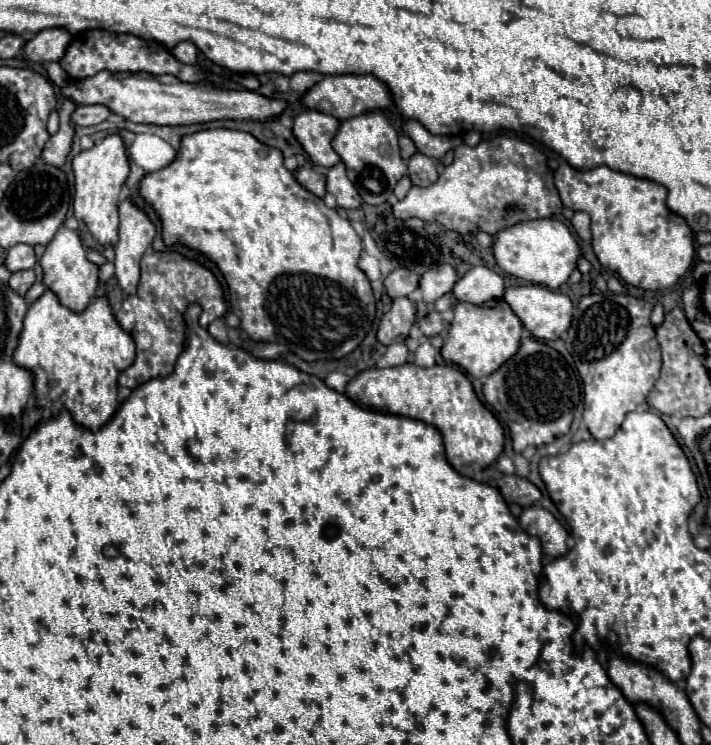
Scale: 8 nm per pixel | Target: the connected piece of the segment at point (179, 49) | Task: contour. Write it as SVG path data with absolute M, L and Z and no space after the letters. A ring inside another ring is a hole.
M183 42L183 44L177 44L173 48L173 56L185 64L195 64L197 60L197 48L191 44L191 42Z

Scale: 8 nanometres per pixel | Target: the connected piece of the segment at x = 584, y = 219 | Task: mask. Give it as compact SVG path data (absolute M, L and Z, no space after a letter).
M575 212L575 216L571 218L571 226L573 226L573 230L577 232L577 236L583 242L589 242L591 240L591 218L589 218L589 214Z

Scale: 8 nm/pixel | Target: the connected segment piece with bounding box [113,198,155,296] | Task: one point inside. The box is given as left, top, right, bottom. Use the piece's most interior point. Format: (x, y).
(136, 232)

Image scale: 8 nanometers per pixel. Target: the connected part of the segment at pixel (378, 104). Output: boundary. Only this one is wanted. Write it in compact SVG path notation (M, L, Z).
M371 74L325 76L303 94L301 102L309 110L331 114L331 116L335 116L339 120L345 120L345 118L351 118L351 116L357 116L357 114L363 114L363 112L369 112L369 110L387 110L393 104L389 88Z

